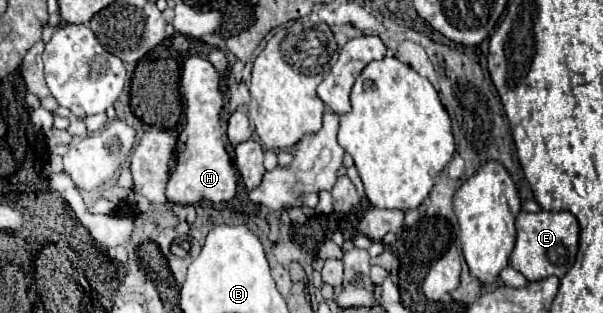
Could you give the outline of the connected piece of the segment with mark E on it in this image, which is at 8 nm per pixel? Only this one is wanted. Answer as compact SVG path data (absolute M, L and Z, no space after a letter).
M540 210L536 214L532 212L520 212L516 216L516 246L510 256L510 266L516 268L520 274L524 274L530 282L558 276L562 278L574 264L576 252L578 252L578 238L580 238L580 224L572 212L546 212Z

